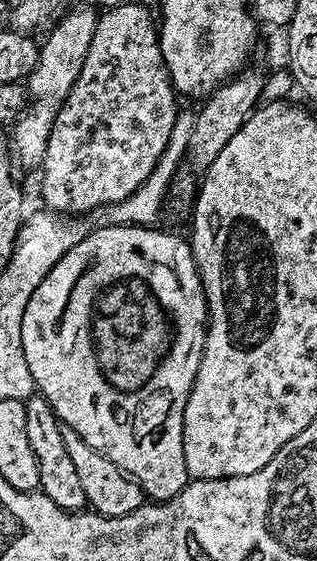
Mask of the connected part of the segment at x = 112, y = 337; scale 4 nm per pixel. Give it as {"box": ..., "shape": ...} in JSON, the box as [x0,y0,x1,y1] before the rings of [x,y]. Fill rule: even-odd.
{"box":[21,224,209,502],"shape":[[[103,224],[94,229],[91,234],[85,236],[75,247],[69,248],[69,252],[65,252],[65,256],[61,256],[61,260],[57,260],[57,264],[53,264],[53,268],[47,273],[45,280],[41,280],[41,284],[37,284],[37,292],[33,292],[33,300],[29,300],[29,304],[25,308],[25,320],[21,320],[21,340],[25,348],[25,360],[29,363],[29,372],[33,372],[35,389],[42,394],[44,400],[53,408],[53,412],[59,417],[60,423],[63,426],[73,428],[73,432],[77,432],[77,436],[81,436],[81,440],[85,440],[85,444],[89,444],[89,448],[101,452],[106,458],[113,460],[113,464],[120,466],[126,474],[136,478],[148,499],[155,502],[167,502],[173,496],[180,494],[187,487],[189,481],[189,475],[185,468],[185,448],[183,447],[185,404],[189,400],[189,392],[193,388],[193,380],[197,376],[197,368],[201,364],[201,356],[205,348],[205,340],[207,339],[207,319],[209,315],[207,313],[207,297],[203,291],[203,281],[199,275],[199,265],[195,263],[195,253],[191,250],[190,241],[184,235],[182,238],[179,234],[170,234],[167,230],[157,229],[154,225],[113,226]]]}

